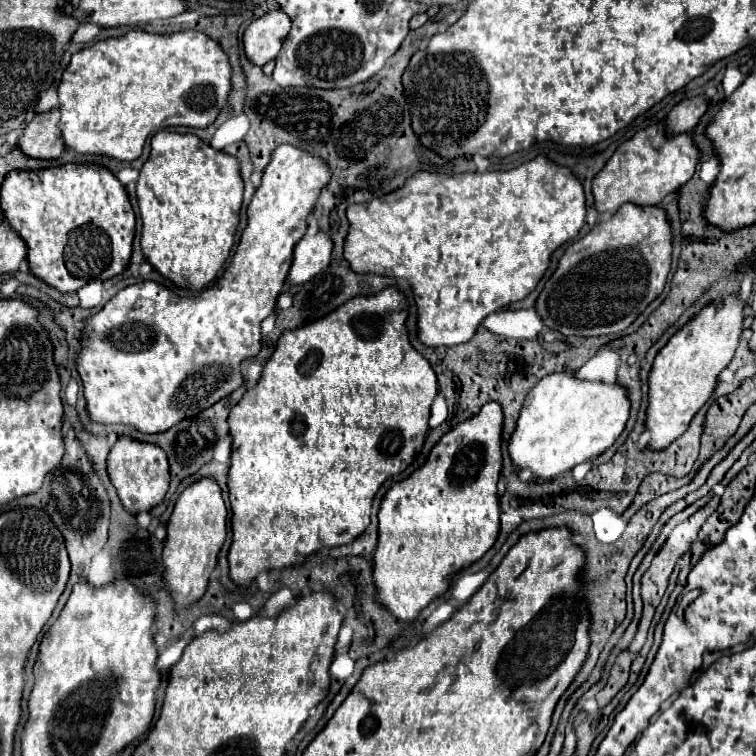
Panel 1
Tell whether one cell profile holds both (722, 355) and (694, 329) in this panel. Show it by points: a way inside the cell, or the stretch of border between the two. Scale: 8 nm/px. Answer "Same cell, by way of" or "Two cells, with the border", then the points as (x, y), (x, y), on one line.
Same cell, by way of (708, 339)

